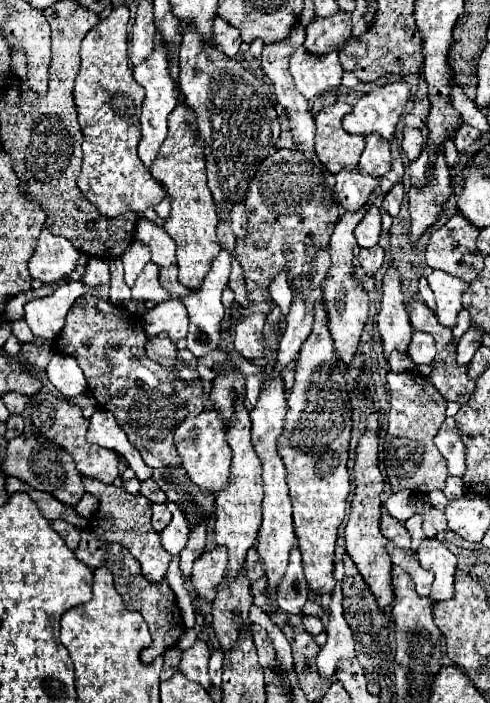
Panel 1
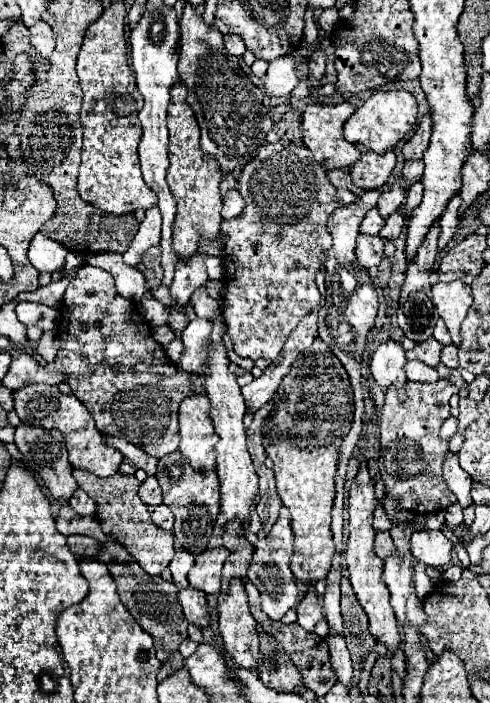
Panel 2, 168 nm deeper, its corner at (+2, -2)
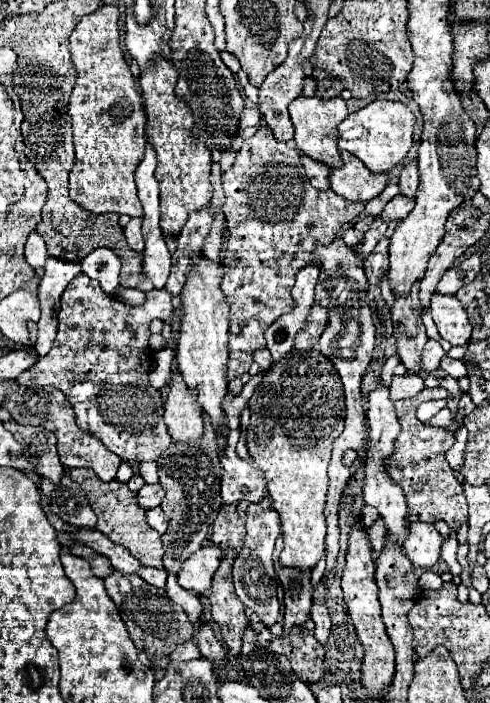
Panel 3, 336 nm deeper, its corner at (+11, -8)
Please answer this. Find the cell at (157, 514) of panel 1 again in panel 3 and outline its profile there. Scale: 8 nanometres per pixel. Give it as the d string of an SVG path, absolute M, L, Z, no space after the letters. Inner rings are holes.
M159 506L147 512L147 524L149 524L153 530L157 530L159 534L163 534L163 532L167 530L167 518L163 516L163 510L161 510Z

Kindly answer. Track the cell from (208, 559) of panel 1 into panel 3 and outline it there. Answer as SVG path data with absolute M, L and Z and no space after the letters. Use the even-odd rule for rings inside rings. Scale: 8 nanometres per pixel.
M217 546L199 548L189 560L183 562L177 578L185 590L191 590L199 596L207 594L211 588L211 578L221 562L221 550Z

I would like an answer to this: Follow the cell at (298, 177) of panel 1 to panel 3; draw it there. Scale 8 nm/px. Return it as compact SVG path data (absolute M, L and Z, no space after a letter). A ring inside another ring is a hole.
M267 130L257 132L255 136L247 138L237 152L233 168L223 174L223 190L225 190L225 220L229 230L229 246L225 250L223 264L223 282L221 290L229 304L229 370L227 378L233 380L245 374L253 364L253 350L257 346L265 346L265 330L283 314L295 308L295 300L291 288L295 284L295 274L299 268L315 262L311 250L317 240L329 244L339 228L345 222L355 220L365 204L349 202L339 198L333 190L317 190L311 186L309 178L305 178L305 170L301 166L301 154L297 148L289 146L287 142L279 142Z

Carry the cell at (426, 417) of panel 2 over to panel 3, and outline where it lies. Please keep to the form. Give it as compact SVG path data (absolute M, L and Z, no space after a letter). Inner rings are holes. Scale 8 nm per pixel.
M423 388L417 396L395 402L401 432L397 438L393 458L385 460L385 470L389 470L389 476L403 488L403 494L407 498L407 508L409 508L407 520L415 520L415 522L443 520L447 522L449 528L457 530L459 524L467 522L467 502L465 502L463 486L457 482L457 478L451 472L449 462L445 460L447 450L455 442L455 436L447 428L423 424L415 414L421 402L441 400L447 396L449 392L445 388Z

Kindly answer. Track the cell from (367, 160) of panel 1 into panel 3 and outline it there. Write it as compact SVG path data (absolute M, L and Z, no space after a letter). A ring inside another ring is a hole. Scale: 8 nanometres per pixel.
M341 152L343 166L331 170L331 190L351 202L369 202L387 186L387 174L373 174L353 154Z

